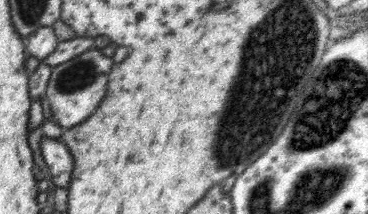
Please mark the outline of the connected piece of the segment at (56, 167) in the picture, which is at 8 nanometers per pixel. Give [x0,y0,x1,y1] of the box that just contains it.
[39,136,73,188]

